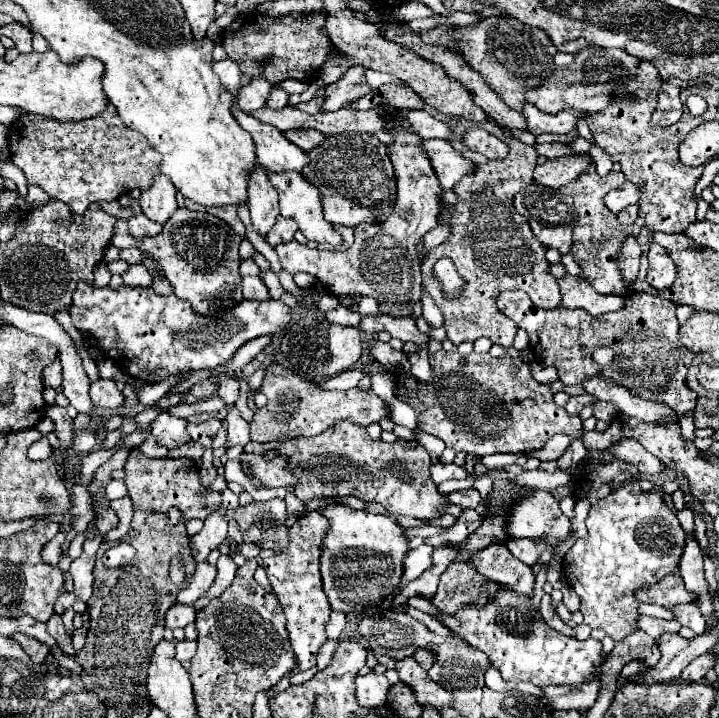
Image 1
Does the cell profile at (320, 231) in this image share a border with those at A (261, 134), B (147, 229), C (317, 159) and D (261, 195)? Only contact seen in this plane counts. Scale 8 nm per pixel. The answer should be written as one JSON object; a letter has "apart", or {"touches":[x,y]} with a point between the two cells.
{"A":{"touches":[283,171]},"B":"apart","C":{"touches":[320,197]},"D":{"touches":[275,189]}}

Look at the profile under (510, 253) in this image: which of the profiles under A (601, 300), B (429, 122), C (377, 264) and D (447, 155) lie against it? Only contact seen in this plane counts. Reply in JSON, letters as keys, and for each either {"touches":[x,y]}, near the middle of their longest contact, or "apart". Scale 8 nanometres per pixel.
{"A":{"touches":[560,292]},"B":{"touches":[450,129]},"C":{"touches":[421,277]},"D":{"touches":[466,158]}}

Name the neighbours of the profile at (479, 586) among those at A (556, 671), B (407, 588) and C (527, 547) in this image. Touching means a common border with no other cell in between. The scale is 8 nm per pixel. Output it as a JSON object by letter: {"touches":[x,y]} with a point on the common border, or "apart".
{"A":{"touches":[474,605]},"B":{"touches":[437,585]},"C":"apart"}

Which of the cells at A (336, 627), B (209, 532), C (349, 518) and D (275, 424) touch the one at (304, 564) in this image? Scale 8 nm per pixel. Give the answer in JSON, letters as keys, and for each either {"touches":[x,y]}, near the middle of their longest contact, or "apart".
{"A":{"touches":[326,625]},"B":"apart","C":{"touches":[320,557]},"D":"apart"}

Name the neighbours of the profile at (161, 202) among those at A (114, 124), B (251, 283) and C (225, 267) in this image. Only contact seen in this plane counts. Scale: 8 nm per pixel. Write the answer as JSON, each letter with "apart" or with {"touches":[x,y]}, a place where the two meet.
{"A":{"touches":[151,184]},"B":"apart","C":{"touches":[170,216]}}

